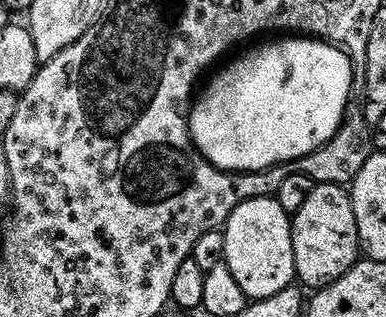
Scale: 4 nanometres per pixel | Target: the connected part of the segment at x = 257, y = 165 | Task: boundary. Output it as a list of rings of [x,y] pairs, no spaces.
[[[274,37],[271,43],[262,43],[259,47],[254,47],[251,51],[246,51],[243,55],[238,55],[227,67],[219,66],[217,70],[209,76],[210,84],[206,87],[206,92],[202,96],[199,94],[193,100],[188,112],[190,121],[190,136],[195,148],[203,155],[209,163],[216,165],[221,171],[265,171],[268,167],[275,165],[289,164],[292,159],[300,159],[303,155],[310,155],[316,148],[327,143],[328,140],[338,131],[338,126],[348,110],[350,99],[350,86],[356,83],[356,67],[350,62],[347,52],[340,47],[335,47],[333,43],[326,43],[322,39],[313,37]]]

